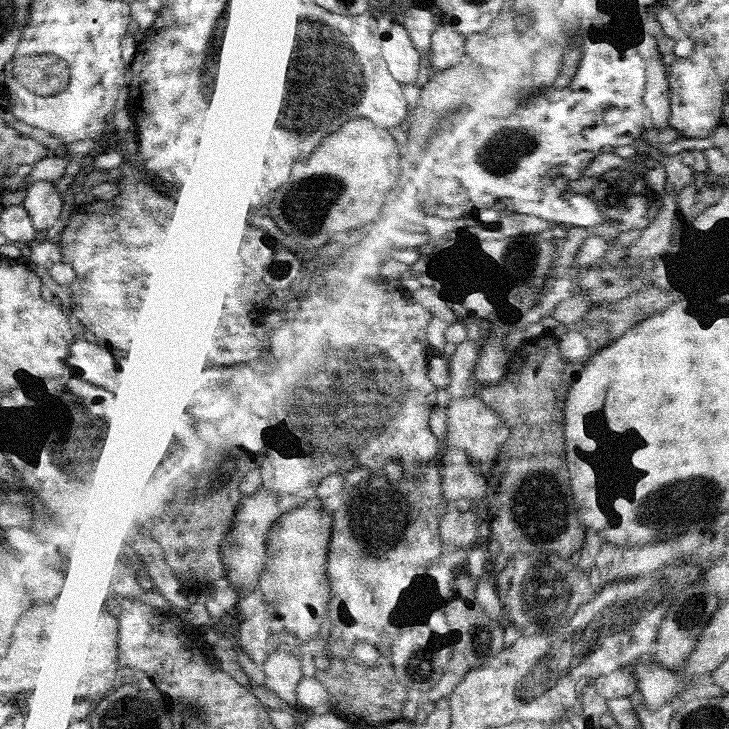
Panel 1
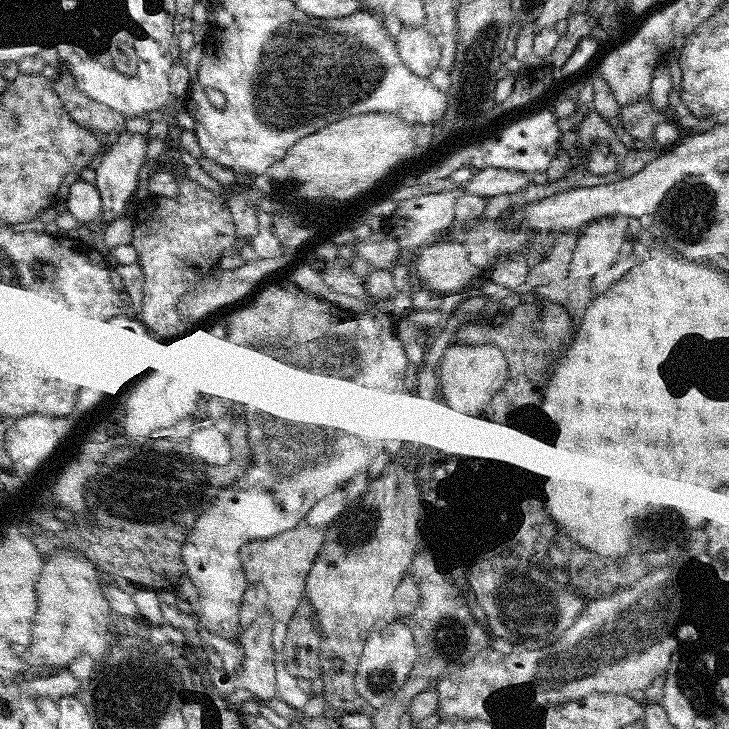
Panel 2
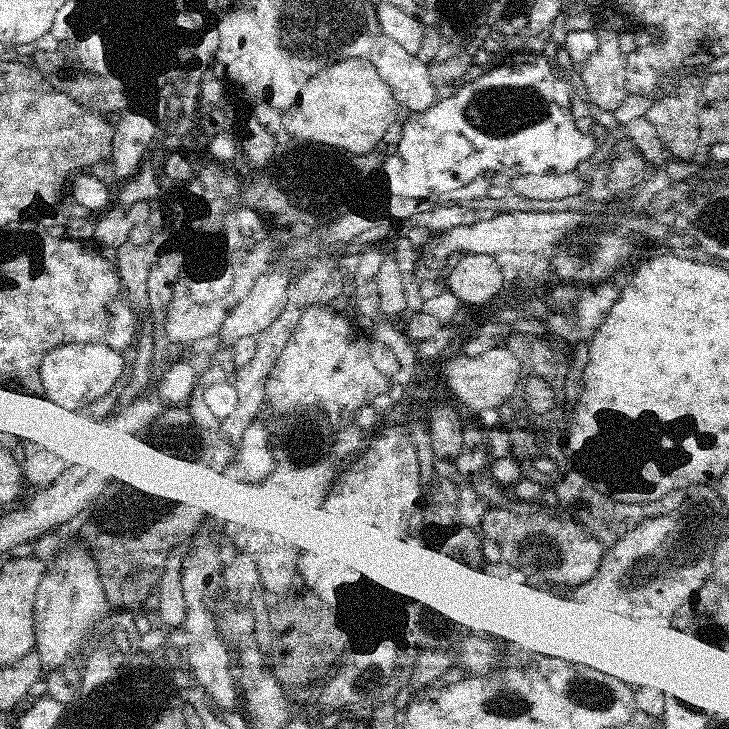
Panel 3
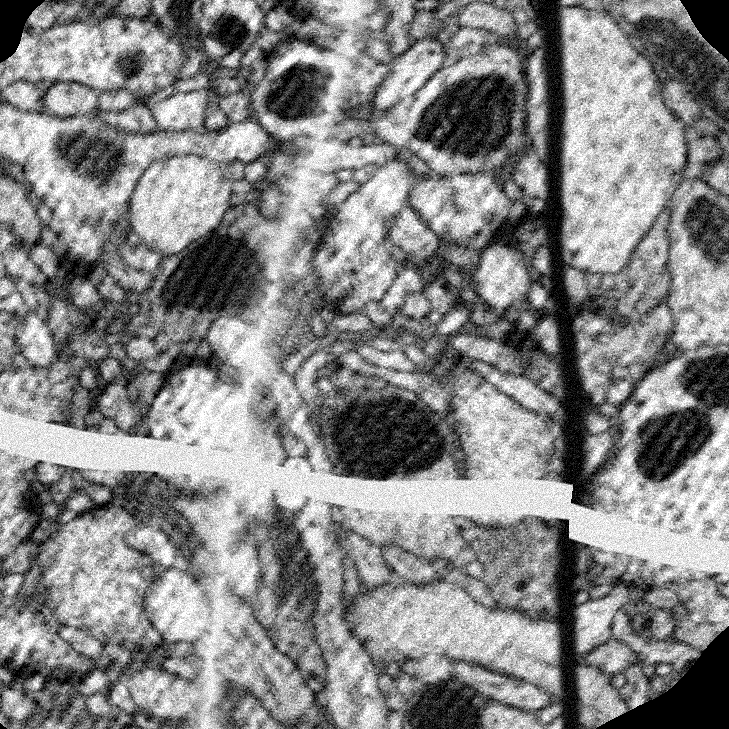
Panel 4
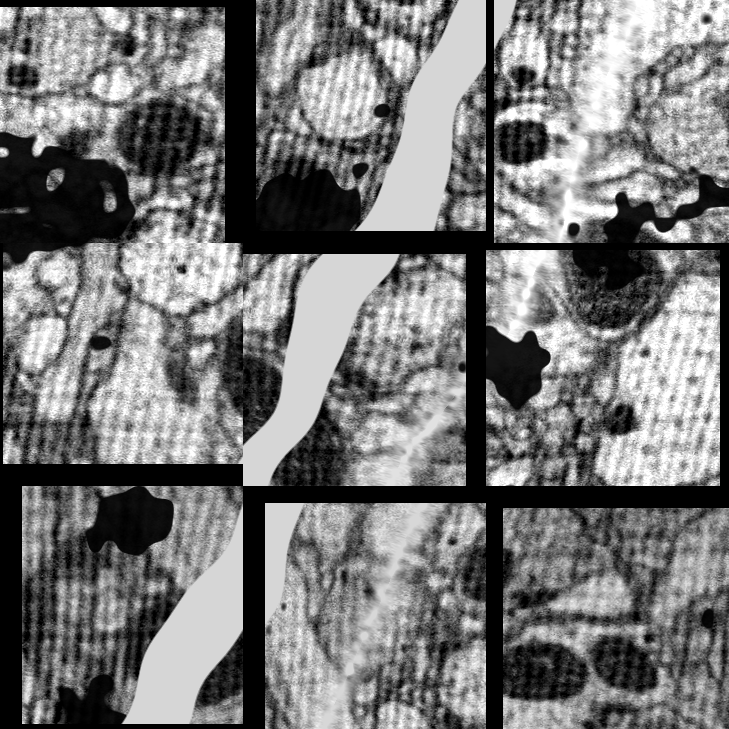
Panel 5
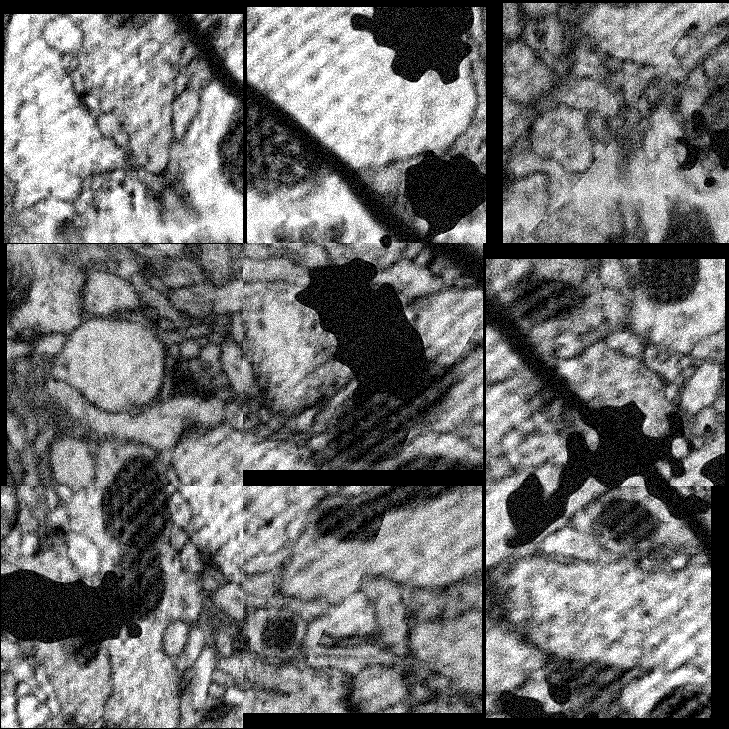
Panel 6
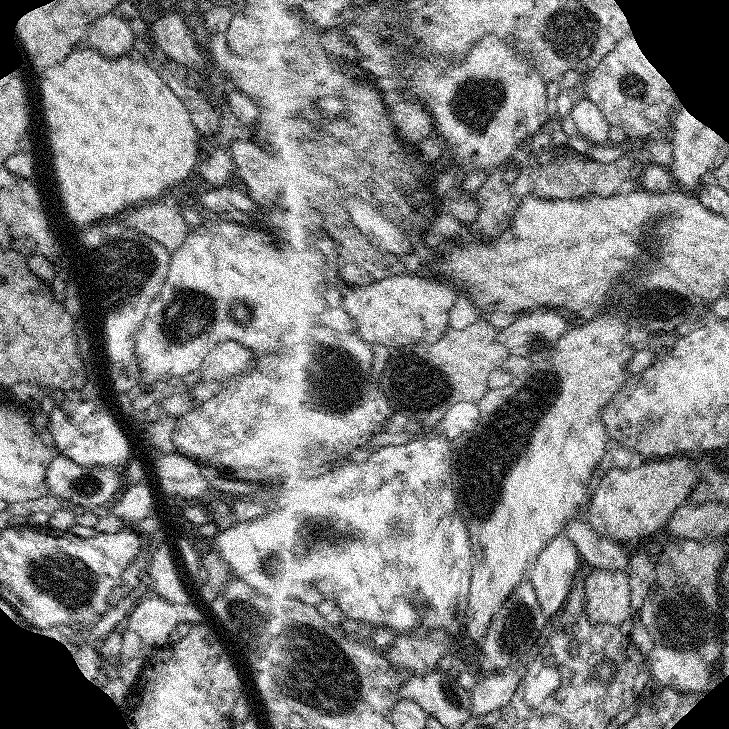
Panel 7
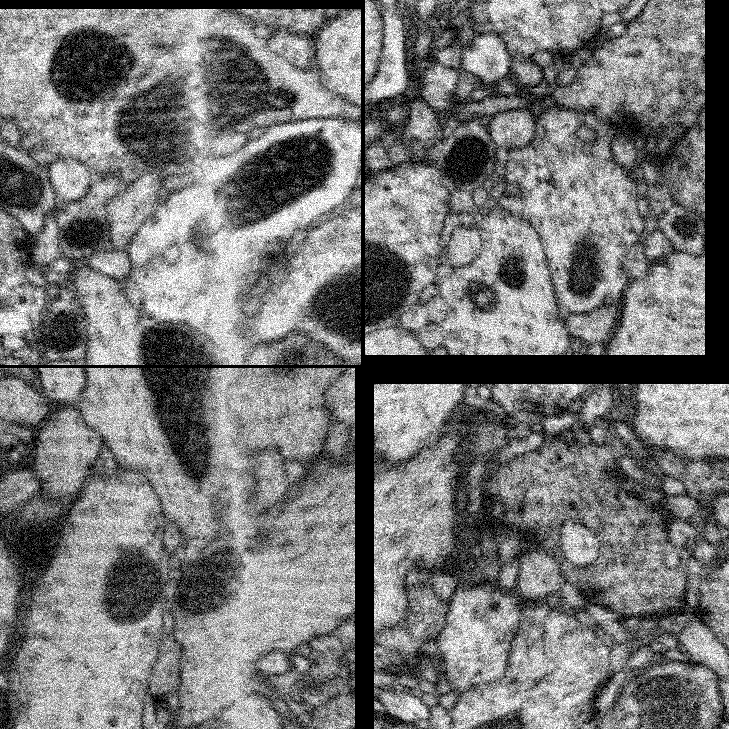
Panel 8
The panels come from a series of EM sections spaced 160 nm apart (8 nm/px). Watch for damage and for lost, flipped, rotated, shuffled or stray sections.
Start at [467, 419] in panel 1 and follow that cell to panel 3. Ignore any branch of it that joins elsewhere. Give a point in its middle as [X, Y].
[484, 383]

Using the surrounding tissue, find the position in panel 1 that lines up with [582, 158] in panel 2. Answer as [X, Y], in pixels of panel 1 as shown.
[645, 193]

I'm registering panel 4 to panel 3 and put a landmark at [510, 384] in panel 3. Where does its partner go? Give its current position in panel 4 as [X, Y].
[517, 285]

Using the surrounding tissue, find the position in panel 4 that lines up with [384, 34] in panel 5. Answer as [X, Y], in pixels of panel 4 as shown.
[159, 110]

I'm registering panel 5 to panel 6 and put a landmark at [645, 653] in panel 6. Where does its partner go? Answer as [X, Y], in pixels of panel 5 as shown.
[33, 637]

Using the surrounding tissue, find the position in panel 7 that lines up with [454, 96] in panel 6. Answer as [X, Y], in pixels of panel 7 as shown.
[183, 109]

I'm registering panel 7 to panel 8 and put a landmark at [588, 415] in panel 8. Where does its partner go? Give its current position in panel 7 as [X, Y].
[219, 198]

